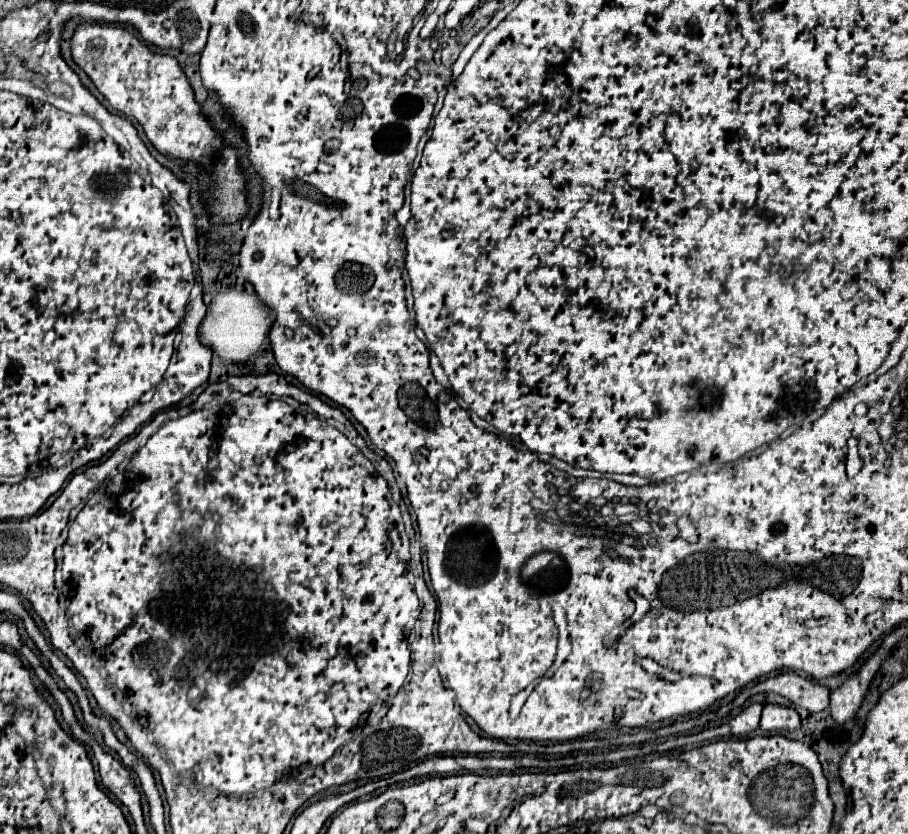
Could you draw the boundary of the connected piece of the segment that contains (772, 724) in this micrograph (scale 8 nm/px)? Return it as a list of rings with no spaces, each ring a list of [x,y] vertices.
[[[765,704],[759,728],[763,732],[779,732],[779,730],[797,730],[801,726],[799,714],[793,708],[785,708],[779,704]]]

